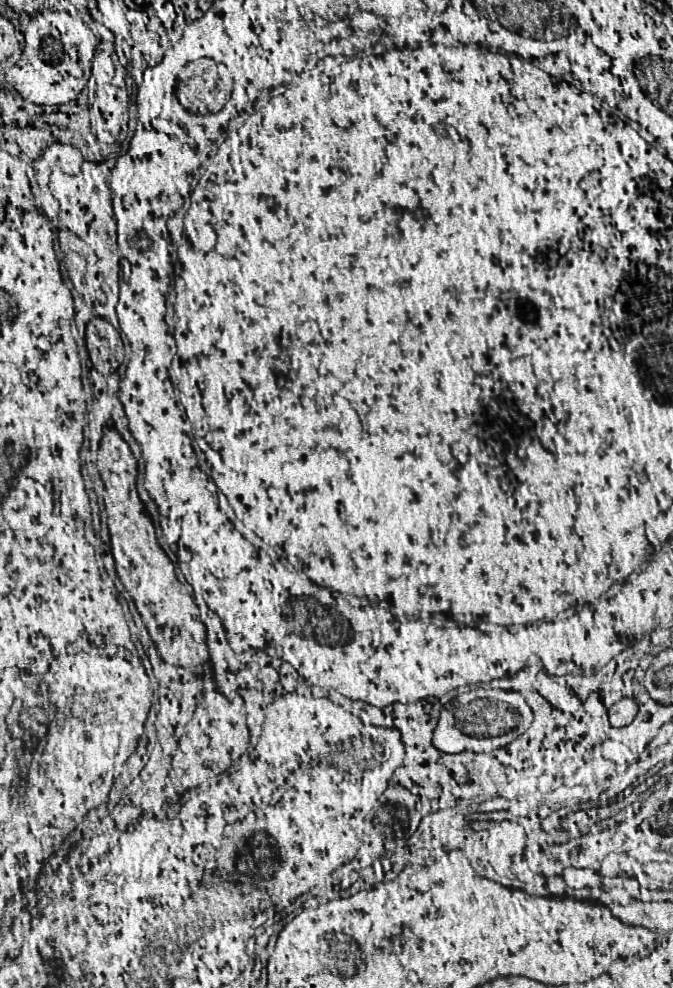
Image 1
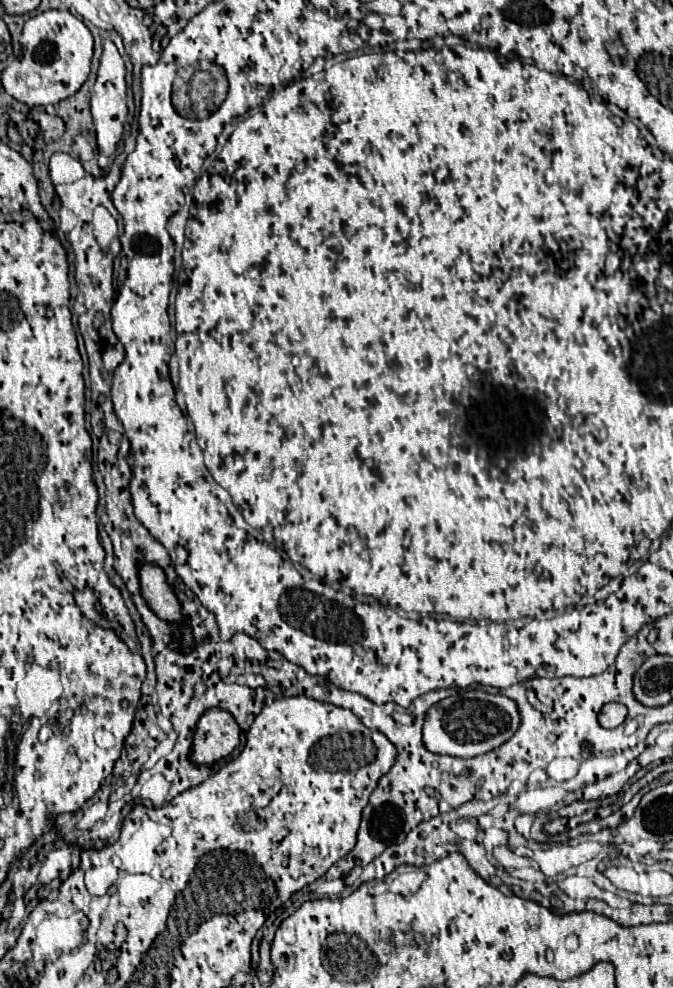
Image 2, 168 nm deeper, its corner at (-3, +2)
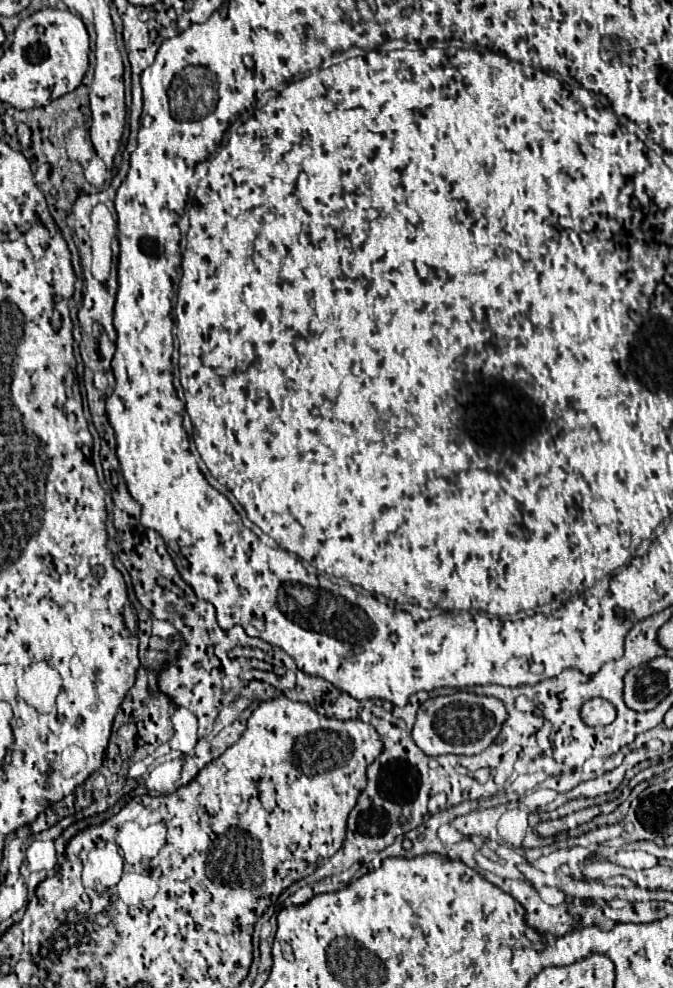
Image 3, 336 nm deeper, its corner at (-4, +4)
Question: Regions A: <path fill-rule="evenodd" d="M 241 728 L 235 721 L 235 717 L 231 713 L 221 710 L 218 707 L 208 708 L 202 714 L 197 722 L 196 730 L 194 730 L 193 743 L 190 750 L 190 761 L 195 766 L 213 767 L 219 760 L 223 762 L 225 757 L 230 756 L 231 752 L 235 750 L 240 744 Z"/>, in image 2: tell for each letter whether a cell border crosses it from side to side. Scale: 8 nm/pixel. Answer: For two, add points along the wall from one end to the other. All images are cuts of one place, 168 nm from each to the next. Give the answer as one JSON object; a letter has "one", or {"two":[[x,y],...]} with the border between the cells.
{"A":"one"}

